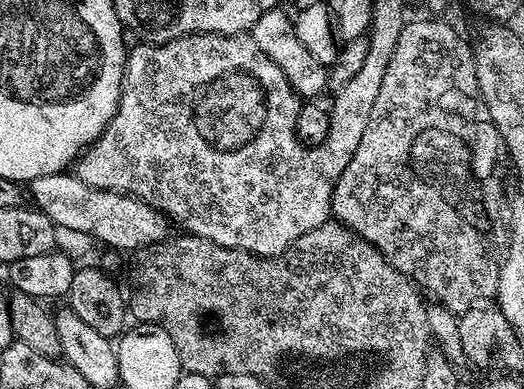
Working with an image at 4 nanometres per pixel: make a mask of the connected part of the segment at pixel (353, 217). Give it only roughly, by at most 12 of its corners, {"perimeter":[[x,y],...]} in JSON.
{"perimeter":[[408,21],[332,215],[460,314],[497,294],[501,135]]}

